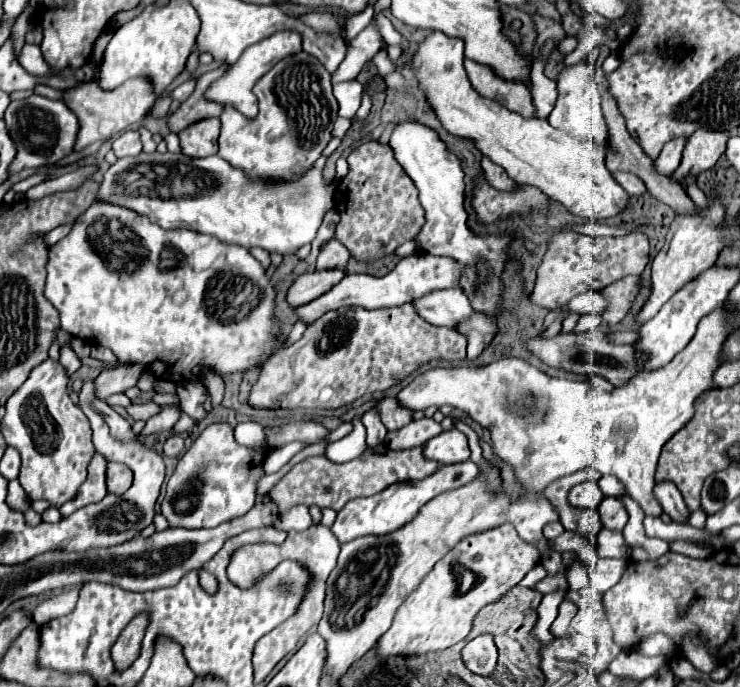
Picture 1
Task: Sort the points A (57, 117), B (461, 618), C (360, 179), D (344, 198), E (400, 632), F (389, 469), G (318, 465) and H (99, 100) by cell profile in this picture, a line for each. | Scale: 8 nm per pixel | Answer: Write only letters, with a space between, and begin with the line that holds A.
A
B E
C D
F G
H

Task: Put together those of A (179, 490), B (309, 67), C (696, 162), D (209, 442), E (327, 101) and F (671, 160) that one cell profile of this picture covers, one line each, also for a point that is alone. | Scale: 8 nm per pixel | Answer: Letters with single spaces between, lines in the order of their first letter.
A D
B E
C
F

